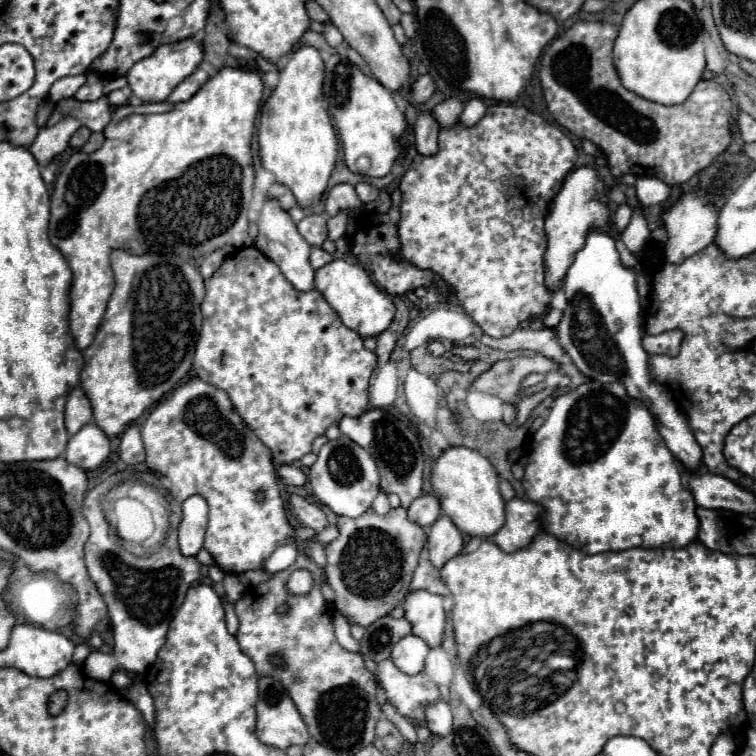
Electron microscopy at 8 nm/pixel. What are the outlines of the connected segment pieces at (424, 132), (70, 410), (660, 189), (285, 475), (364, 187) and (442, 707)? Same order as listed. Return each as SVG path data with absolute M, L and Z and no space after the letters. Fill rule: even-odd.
M430 111L418 113L416 125L414 125L414 137L416 137L416 149L422 155L432 155L438 149L438 131L440 125L432 117Z
M74 387L68 395L66 403L66 429L74 435L80 427L84 427L92 419L92 405L82 387Z
M638 177L636 181L636 195L642 207L666 203L672 195L672 187L660 181L658 177Z
M280 465L278 477L280 477L280 481L286 483L286 485L298 485L298 487L300 487L300 485L306 483L306 475L304 475L300 469L292 467L292 465Z
M358 183L356 185L356 193L358 193L358 197L360 197L362 203L370 203L370 201L374 201L378 197L380 189L376 189L376 187L368 185L368 183Z
M440 699L440 701L436 701L436 705L428 705L426 727L438 737L444 737L452 731L452 711L446 701Z

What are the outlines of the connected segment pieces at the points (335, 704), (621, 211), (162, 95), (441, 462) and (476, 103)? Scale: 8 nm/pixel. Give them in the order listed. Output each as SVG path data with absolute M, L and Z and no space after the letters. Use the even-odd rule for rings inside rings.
M298 553L294 565L290 565L284 571L274 573L270 579L262 581L258 585L248 587L242 595L242 599L236 601L236 615L238 615L238 621L240 621L236 639L240 643L240 649L254 661L258 677L274 677L284 685L284 689L290 693L292 701L296 703L300 715L304 717L310 735L324 747L330 747L334 751L352 755L352 753L360 751L362 747L366 747L374 741L374 727L376 727L382 713L380 713L380 703L376 701L374 677L364 667L362 655L346 651L336 641L334 625L332 625L332 611L330 611L330 607L328 607L328 603L326 603L326 599L320 591L324 581L326 581L324 567L318 567L306 553ZM296 567L316 567L316 579L318 581L316 581L314 589L310 591L310 595L306 595L306 597L290 595L284 587L286 579L290 577L290 571L294 571ZM282 605L288 605L288 611L280 613L278 609ZM274 653L280 653L284 657L284 661L286 661L284 667L278 669L270 663L270 655L274 655Z
M622 203L622 205L616 209L616 215L614 215L614 225L616 225L616 229L618 229L620 233L628 227L630 217L632 217L632 209L630 209L630 205Z
M188 37L184 41L176 41L176 43L168 43L168 45L160 45L150 57L146 57L144 61L138 61L128 71L126 79L128 79L130 91L132 91L132 95L136 95L144 103L166 101L168 95L172 93L172 89L180 81L184 81L194 69L198 69L202 59L204 59L204 45L196 37Z
M450 447L446 449L432 467L432 487L442 503L442 513L448 515L454 525L468 537L488 539L504 525L504 505L500 495L500 479L492 463L474 449Z
M472 97L472 99L466 103L466 107L464 107L462 115L460 115L460 121L462 121L466 127L472 127L472 125L476 125L476 123L484 117L484 111L486 111L484 101L482 101L480 97Z

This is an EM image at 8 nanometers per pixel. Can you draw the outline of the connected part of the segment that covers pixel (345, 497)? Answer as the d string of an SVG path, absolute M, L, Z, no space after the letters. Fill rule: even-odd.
M340 437L336 441L328 441L320 453L318 461L310 467L310 489L320 503L330 507L336 515L356 519L366 513L378 495L378 467L372 455L356 445L354 441Z

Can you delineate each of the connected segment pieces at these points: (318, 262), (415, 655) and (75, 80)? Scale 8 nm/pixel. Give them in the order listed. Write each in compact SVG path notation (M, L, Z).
M312 247L312 253L310 253L310 263L312 263L312 267L314 269L320 269L320 267L324 267L326 263L330 263L334 257L330 255L330 253L326 253L326 251L322 251L322 249L318 249L318 247Z
M410 633L408 637L402 637L394 645L392 661L406 675L418 675L424 669L424 659L426 659L428 651L430 651L430 647L426 645L426 641Z
M76 75L76 77L62 77L62 79L58 79L58 81L50 87L50 99L56 103L56 101L60 101L60 99L64 99L64 97L72 97L84 81L86 81L86 75Z

